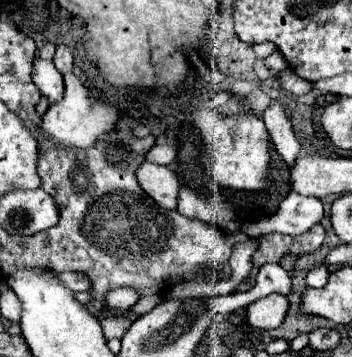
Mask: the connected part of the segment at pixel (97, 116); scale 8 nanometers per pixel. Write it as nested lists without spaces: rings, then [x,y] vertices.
[[[67,74],[63,78],[65,78],[65,96],[61,102],[49,106],[49,110],[41,116],[39,130],[43,132],[47,140],[55,144],[69,146],[69,148],[81,148],[81,150],[91,148],[99,140],[101,134],[113,130],[117,122],[117,108],[101,104],[99,100],[93,100],[87,88],[73,74]]]

